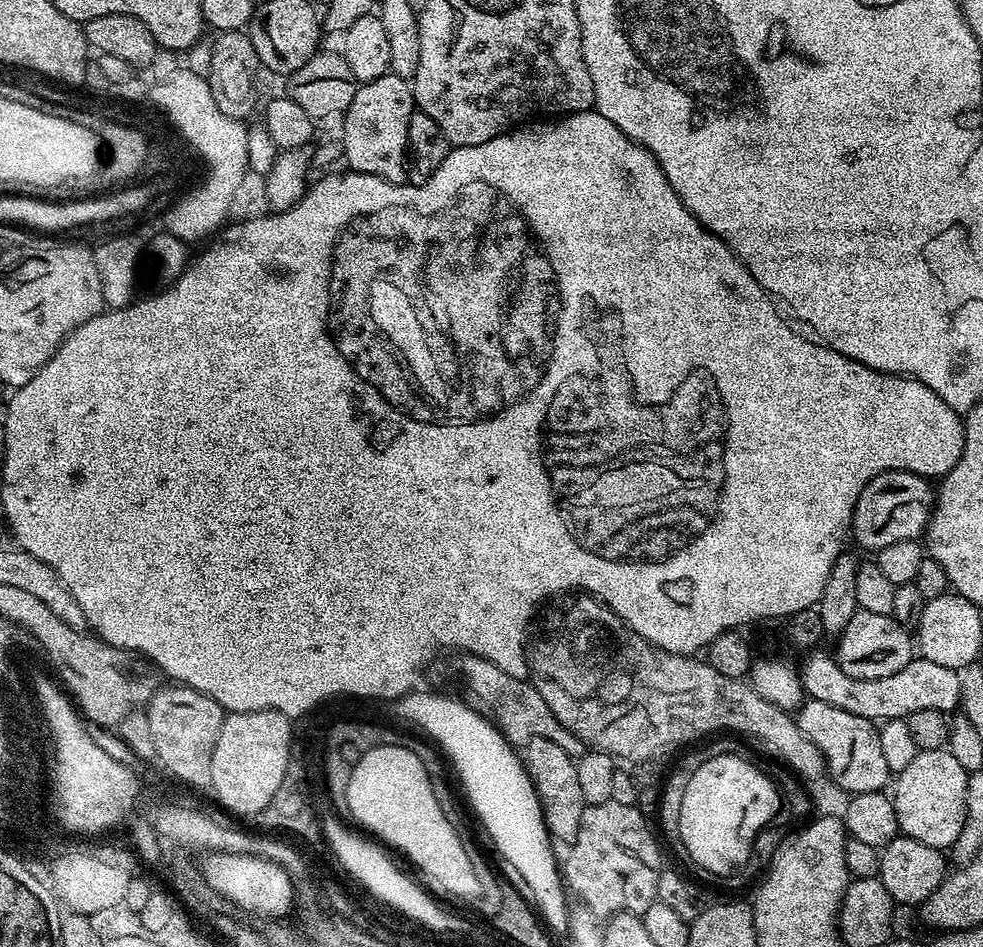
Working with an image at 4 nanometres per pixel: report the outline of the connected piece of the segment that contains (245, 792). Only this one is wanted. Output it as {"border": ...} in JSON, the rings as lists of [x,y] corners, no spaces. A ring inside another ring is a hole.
{"border":[[[272,708],[257,712],[229,712],[225,715],[210,758],[210,788],[216,791],[221,809],[255,818],[267,806],[282,786],[284,752],[291,752],[293,727],[292,720],[284,724],[284,715]]]}

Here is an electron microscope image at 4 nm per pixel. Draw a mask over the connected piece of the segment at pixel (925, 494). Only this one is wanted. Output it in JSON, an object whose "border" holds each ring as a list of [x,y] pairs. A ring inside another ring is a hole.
{"border":[[[883,472],[868,481],[852,511],[851,539],[869,548],[872,554],[893,542],[920,540],[925,535],[934,503],[934,488],[928,484],[931,483],[925,477],[914,472]]]}

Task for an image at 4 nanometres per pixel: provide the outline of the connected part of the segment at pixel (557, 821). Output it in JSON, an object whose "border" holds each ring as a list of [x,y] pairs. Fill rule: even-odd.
{"border":[[[530,738],[530,742],[522,745],[519,758],[536,791],[549,836],[557,845],[571,846],[574,838],[578,838],[578,825],[582,822],[586,807],[578,782],[575,759],[566,754],[562,746],[550,742],[550,738]]]}

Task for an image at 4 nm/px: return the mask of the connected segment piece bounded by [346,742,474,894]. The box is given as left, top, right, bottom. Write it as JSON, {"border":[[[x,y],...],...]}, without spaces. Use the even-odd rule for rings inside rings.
{"border":[[[393,742],[365,751],[352,765],[346,808],[352,811],[361,829],[369,828],[372,836],[388,836],[397,853],[408,852],[428,872],[428,881],[436,884],[436,888],[473,894],[472,856],[470,852],[460,852],[465,841],[448,821],[449,813],[438,806],[426,766],[422,766],[411,747],[403,748],[400,742]]]}

